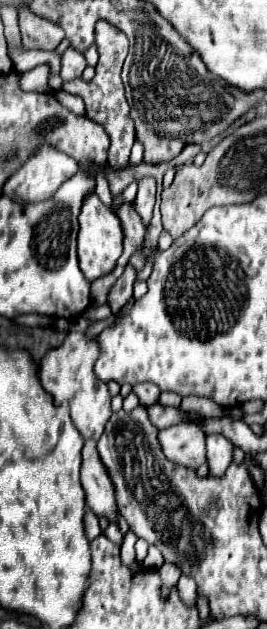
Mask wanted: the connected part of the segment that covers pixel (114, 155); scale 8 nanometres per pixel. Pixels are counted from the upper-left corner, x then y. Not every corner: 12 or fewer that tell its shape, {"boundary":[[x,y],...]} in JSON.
{"boundary":[[96,22],[100,60],[90,82],[66,82],[110,136],[108,164],[124,168],[134,122],[120,80],[128,38]]}

